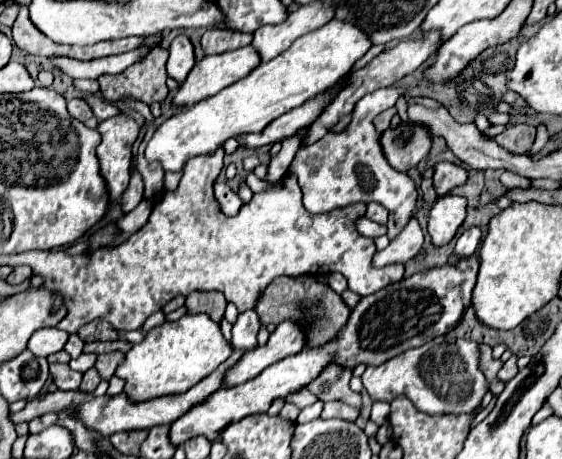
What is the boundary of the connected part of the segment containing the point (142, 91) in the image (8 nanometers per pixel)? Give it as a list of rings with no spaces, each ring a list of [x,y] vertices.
[[[157,47],[143,61],[133,63],[119,75],[101,75],[97,81],[101,85],[101,95],[109,103],[119,103],[125,97],[139,99],[147,105],[153,101],[163,101],[169,93],[165,81],[167,51]]]

